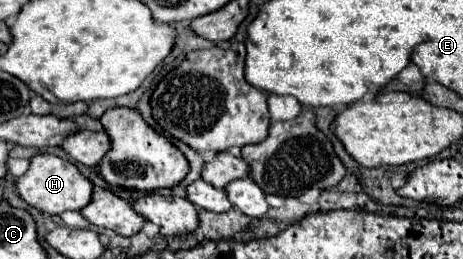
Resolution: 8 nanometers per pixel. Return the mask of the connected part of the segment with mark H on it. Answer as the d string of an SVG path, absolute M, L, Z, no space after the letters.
M39 153L31 159L29 171L17 179L17 189L19 189L19 195L29 205L49 215L61 215L67 209L81 211L85 205L91 203L91 197L93 197L93 183L77 169L77 165L51 153Z

